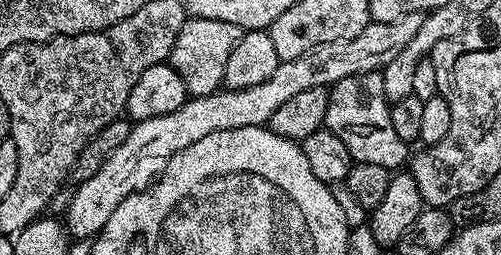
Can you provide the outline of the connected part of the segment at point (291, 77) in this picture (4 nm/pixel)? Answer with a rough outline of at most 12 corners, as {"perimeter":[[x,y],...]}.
{"perimeter":[[420,19],[279,61],[264,83],[144,119],[74,189],[68,233],[93,239],[184,147],[265,126],[308,87],[373,73]]}

